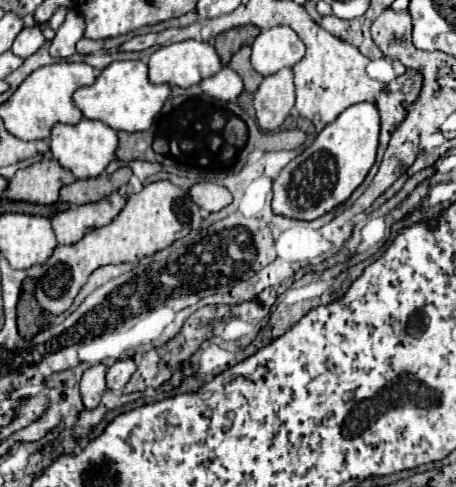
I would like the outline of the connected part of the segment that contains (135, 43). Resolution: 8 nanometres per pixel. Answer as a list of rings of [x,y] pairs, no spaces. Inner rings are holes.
[[[147,33],[147,35],[135,35],[129,41],[125,41],[123,45],[119,45],[121,51],[143,51],[149,49],[155,43],[155,33]]]

